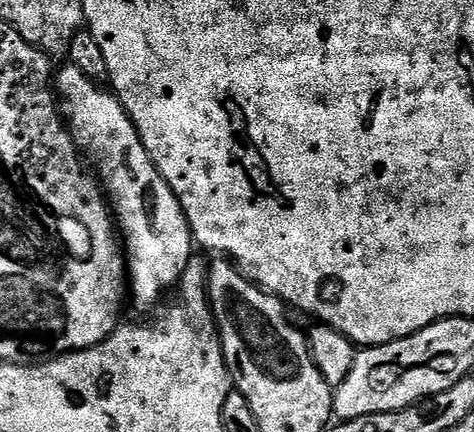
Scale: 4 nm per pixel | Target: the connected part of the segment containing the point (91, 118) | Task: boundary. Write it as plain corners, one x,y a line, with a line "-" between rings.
65,65
55,75
55,91
63,118
78,148
95,168
123,236
132,298
133,295
137,298
139,306
149,307
160,301
168,287
176,288
180,284
194,258
195,240
177,194
151,161
125,106
112,90
104,91
101,87
104,86
100,82
88,79
72,65

